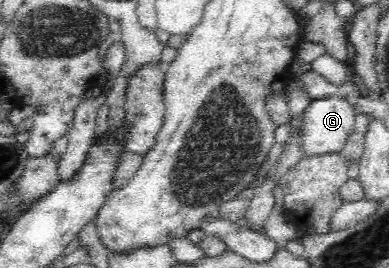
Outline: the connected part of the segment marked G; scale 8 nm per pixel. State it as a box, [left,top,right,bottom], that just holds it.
[301,94,357,156]

